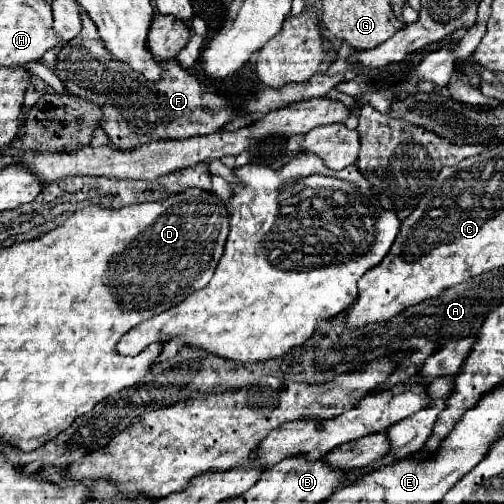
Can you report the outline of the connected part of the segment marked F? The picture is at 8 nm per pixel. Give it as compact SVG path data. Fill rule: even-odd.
M66 56L58 58L56 74L68 92L82 98L92 98L96 104L104 106L102 128L110 136L112 146L118 150L132 150L138 144L146 144L152 140L210 134L222 128L230 120L230 112L234 110L234 106L226 98L206 92L202 84L178 64L176 58L166 62L162 80L154 84L142 80L142 76L134 76L134 72L126 68L126 64L118 64L116 60L74 60Z

